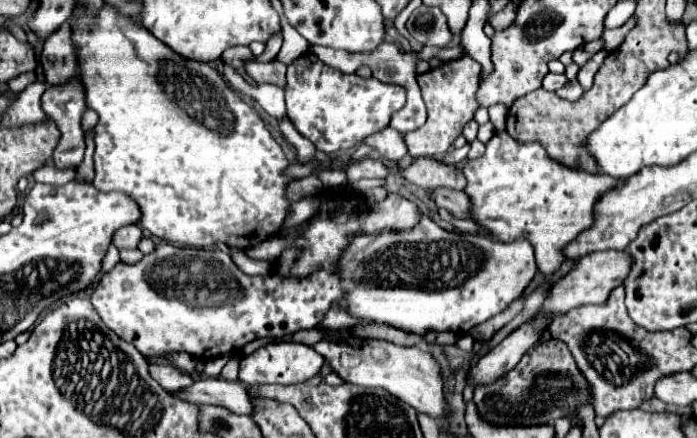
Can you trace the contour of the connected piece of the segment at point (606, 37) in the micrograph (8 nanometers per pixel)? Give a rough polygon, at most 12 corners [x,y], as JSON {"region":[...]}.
{"region":[[624,26],[604,30],[604,50],[618,48],[630,30]]}

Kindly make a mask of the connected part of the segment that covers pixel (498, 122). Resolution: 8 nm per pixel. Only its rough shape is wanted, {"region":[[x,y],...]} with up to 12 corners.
{"region":[[494,104],[488,114],[496,130],[504,130],[506,112],[502,104]]}

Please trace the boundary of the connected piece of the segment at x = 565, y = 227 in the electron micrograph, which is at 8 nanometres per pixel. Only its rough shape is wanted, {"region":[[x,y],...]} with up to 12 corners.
{"region":[[496,132],[468,160],[470,220],[530,240],[550,276],[620,184]]}

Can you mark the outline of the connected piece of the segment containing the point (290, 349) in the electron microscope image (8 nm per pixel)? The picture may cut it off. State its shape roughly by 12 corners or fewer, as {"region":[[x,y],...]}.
{"region":[[298,342],[258,348],[240,360],[240,382],[302,384],[324,366]]}

